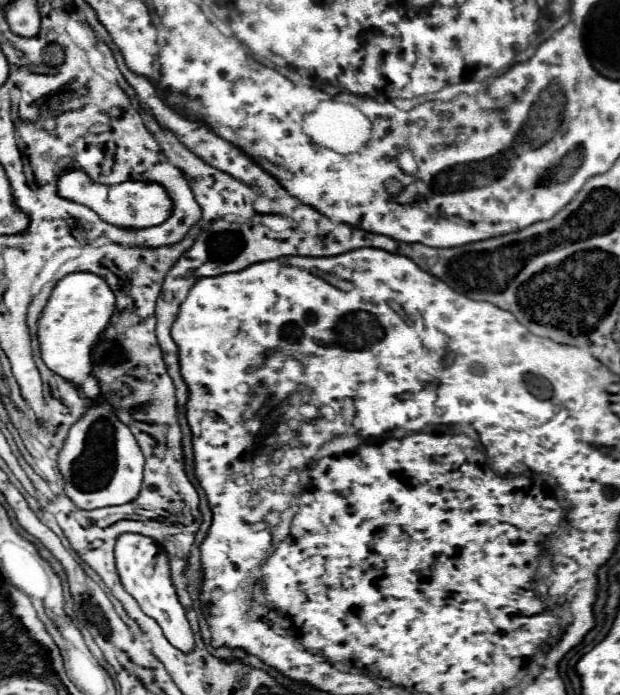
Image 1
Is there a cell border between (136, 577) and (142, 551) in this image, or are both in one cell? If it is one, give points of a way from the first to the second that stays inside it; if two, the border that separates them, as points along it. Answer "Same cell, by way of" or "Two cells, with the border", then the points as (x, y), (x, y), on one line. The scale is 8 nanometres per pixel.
Same cell, by way of (141, 564)

